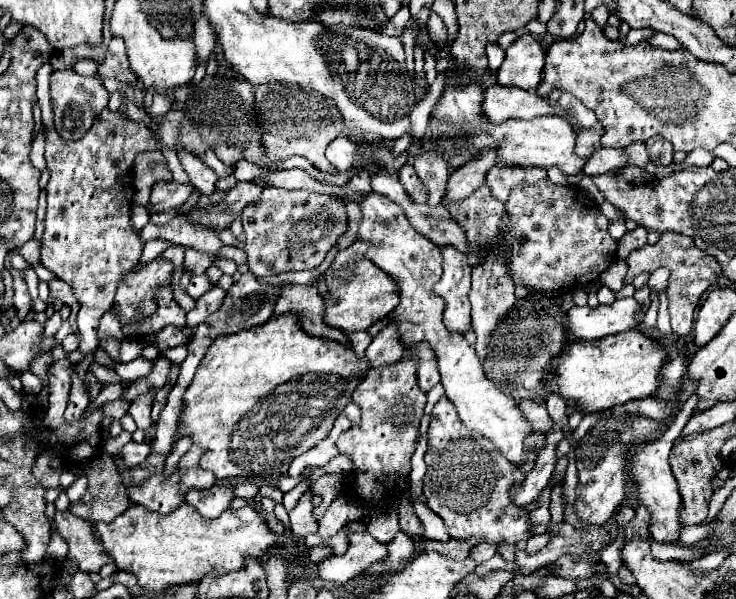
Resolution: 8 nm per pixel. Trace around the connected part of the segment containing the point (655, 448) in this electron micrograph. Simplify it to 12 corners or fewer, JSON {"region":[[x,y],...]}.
{"region":[[699,401],[632,455],[632,477],[658,543],[680,539],[682,501],[668,455]]}

